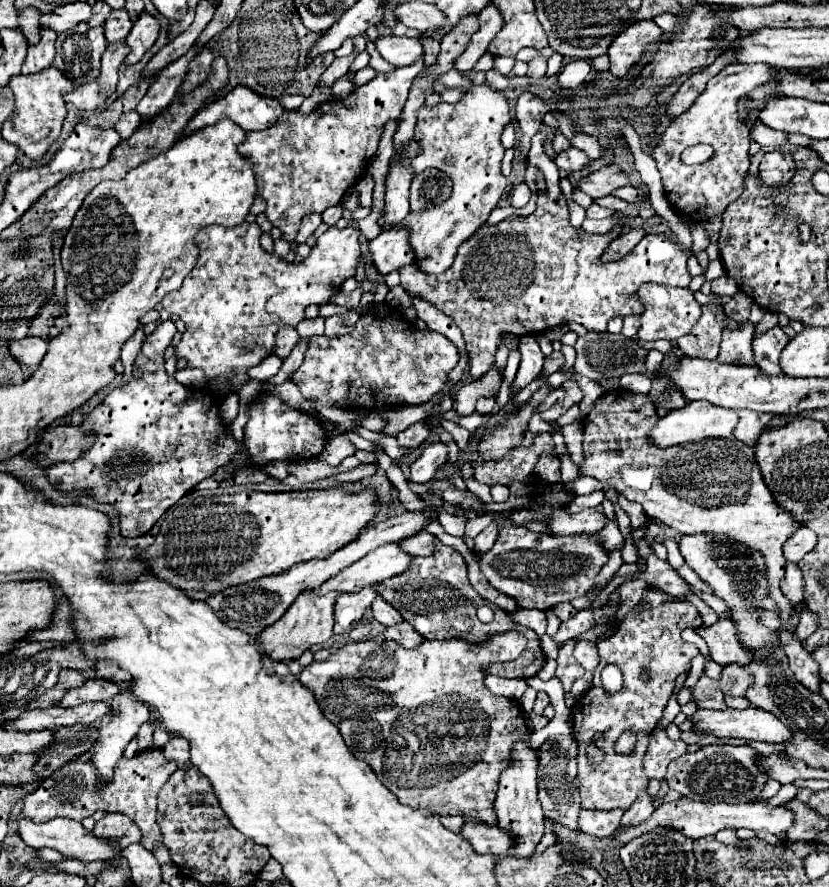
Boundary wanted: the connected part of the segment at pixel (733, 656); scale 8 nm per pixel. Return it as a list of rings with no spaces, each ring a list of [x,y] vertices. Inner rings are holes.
[[[720,618],[714,626],[698,628],[698,634],[708,642],[710,656],[720,666],[726,664],[748,664],[754,658],[754,650],[742,646],[734,620]]]

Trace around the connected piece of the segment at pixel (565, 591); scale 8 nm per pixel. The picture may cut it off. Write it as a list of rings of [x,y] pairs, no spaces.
[[[440,468],[434,476],[438,488],[448,506],[460,510],[474,510],[478,516],[490,516],[498,526],[498,540],[492,550],[480,558],[480,568],[486,580],[500,592],[518,600],[520,608],[548,610],[560,602],[570,602],[576,596],[584,596],[594,584],[600,568],[608,562],[608,550],[598,540],[598,534],[572,534],[566,538],[550,538],[550,534],[530,532],[524,526],[510,522],[504,512],[488,512],[486,504],[472,494],[470,490],[458,490],[446,480],[444,470]]]

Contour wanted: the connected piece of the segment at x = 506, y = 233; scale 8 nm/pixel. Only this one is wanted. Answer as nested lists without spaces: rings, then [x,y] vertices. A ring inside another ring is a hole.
[[[542,124],[540,130],[532,136],[532,148],[528,152],[528,162],[540,168],[548,186],[548,194],[542,192],[538,196],[534,214],[530,214],[528,218],[514,218],[514,220],[506,218],[494,226],[486,226],[486,224],[480,226],[478,234],[474,234],[474,238],[468,238],[460,246],[452,266],[442,274],[428,274],[420,270],[416,264],[404,266],[400,270],[400,278],[402,278],[400,286],[408,294],[414,294],[418,298],[432,302],[446,316],[450,316],[456,322],[456,326],[462,330],[462,336],[466,340],[466,350],[470,356],[472,378],[480,378],[488,370],[488,366],[492,366],[500,336],[506,332],[514,336],[526,336],[526,334],[544,332],[546,328],[552,328],[552,326],[560,326],[568,320],[582,324],[586,330],[606,332],[606,322],[610,318],[614,316],[624,318],[628,314],[642,312],[642,304],[638,302],[638,298],[634,298],[640,284],[656,282],[656,284],[668,284],[668,286],[688,286],[692,282],[692,276],[686,268],[688,254],[676,242],[672,242],[670,238],[662,234],[646,234],[636,244],[634,252],[630,252],[618,262],[608,262],[608,264],[600,262],[604,248],[610,244],[616,232],[610,232],[604,236],[576,234],[576,230],[570,226],[566,198],[558,186],[560,182],[558,168],[554,166],[554,162],[548,158],[544,150],[544,142],[550,138],[554,130],[556,130],[554,126]]]

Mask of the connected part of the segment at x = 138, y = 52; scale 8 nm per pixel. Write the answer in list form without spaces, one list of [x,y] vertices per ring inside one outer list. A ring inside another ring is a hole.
[[[142,12],[138,16],[138,20],[132,26],[132,32],[126,38],[126,44],[132,48],[132,52],[126,56],[124,64],[136,64],[156,42],[158,38],[158,20],[154,16],[150,16],[148,12]]]

